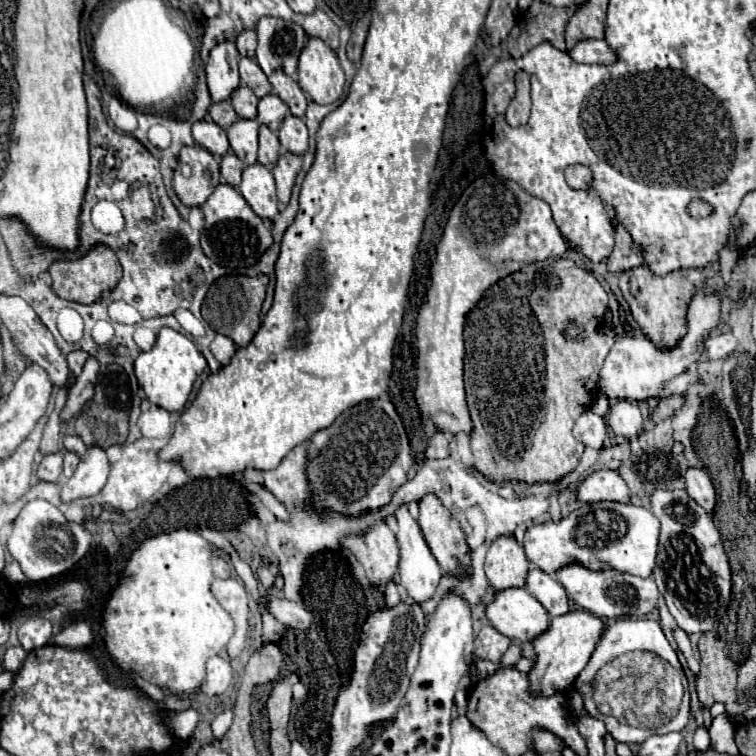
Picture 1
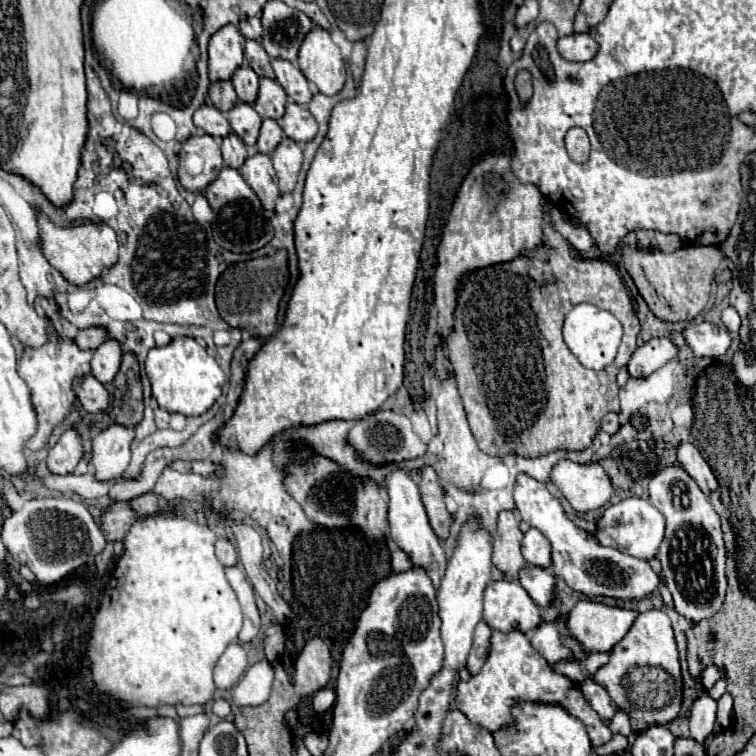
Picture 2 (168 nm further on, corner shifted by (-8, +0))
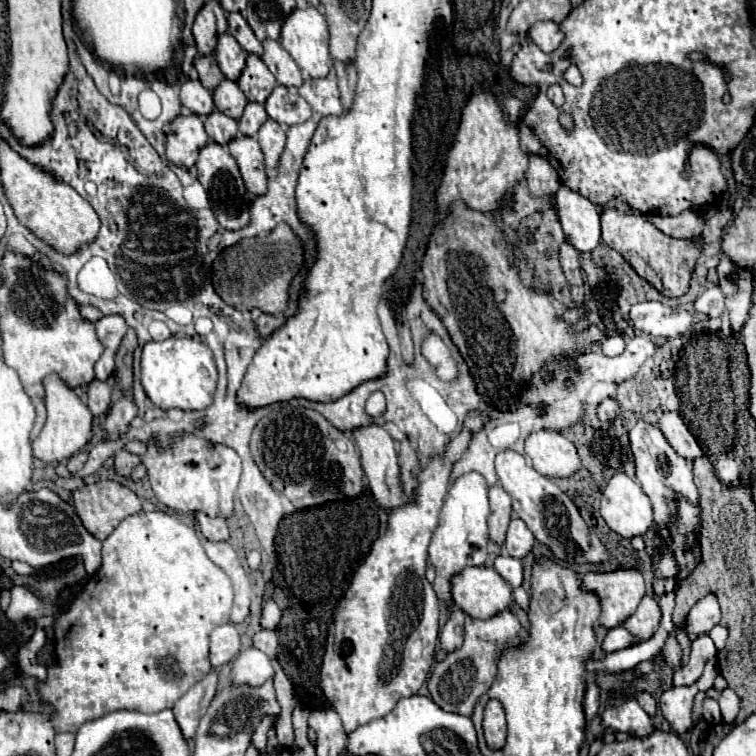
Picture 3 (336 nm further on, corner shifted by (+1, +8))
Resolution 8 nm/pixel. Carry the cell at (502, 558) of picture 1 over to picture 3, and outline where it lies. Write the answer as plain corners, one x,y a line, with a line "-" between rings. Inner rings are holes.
490,486
488,490
490,498
490,516
488,516
488,528
490,528
490,538
496,544
504,542
508,524
510,524
510,512
512,512
512,500
510,494
500,486

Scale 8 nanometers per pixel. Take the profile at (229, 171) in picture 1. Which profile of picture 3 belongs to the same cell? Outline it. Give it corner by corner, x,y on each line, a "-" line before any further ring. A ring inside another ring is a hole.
212,110
204,118
204,128
206,128
208,136
222,146
226,146
238,134
238,122
218,110

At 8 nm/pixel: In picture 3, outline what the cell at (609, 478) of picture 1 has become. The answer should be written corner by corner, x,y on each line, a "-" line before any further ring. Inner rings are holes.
554,430
530,432
526,436
526,456
544,476
572,476
582,466
574,444

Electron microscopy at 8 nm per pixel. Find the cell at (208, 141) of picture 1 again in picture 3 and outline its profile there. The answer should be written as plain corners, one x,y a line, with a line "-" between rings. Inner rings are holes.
186,80
182,84
180,90
180,100
184,104
184,108
188,108
190,112
198,114
198,116
208,116
214,110
214,102
212,102
212,92
206,90
200,80

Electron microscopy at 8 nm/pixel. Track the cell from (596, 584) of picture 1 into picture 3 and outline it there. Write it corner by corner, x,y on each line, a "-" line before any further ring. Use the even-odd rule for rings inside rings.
502,450
496,454
494,464
496,464
496,474
500,484
512,496
514,512
526,522
526,526
536,536
536,540
550,546
556,558
570,564
572,562
602,564
608,558
606,548
602,546
598,536
586,526
574,502
550,478
538,474
522,454
514,450

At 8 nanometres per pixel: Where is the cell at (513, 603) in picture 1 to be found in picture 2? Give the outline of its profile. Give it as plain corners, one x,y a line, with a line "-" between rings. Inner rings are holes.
499,580
485,588
483,596
483,620
499,632
527,632
535,630
543,618
541,608
531,602
531,596
519,582

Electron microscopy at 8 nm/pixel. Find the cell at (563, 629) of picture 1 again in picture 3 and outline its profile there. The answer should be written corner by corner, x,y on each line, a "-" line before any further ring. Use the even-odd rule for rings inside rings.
638,568
586,572
582,576
582,584
586,590
598,594
602,604
602,614
598,622
606,628
616,628
624,624
646,594
646,584

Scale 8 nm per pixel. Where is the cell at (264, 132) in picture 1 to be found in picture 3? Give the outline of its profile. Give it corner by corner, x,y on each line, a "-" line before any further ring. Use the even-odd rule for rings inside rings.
248,102
246,108
244,108
242,118
238,120
240,132
246,134
246,136
256,136
258,128
260,128
266,120
268,120
268,114
266,114
264,106
258,104
258,102

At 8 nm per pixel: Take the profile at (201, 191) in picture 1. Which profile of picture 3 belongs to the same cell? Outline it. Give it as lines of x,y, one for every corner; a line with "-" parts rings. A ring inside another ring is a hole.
192,112
180,114
170,122
166,156
174,164
184,164
186,168
190,168
196,164
198,152
206,142
208,142
208,136
206,136
202,118

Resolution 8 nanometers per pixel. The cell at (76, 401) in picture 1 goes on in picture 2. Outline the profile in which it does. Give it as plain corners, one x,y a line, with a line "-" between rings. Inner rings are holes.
105,340
95,352
93,352
93,360
91,360
91,374
103,382
109,384
121,364
121,348
115,340

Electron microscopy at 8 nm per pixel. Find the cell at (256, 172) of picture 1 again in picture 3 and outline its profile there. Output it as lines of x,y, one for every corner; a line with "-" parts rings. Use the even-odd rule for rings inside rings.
236,136
228,142
228,150
230,150
232,158
238,162
238,168
246,182
246,188
254,196
266,194
268,178
266,178
264,158
262,158
258,140
254,136

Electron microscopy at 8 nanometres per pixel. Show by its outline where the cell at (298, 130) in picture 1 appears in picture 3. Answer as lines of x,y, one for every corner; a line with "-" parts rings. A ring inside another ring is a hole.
276,86
264,102
268,116
280,124
300,124
310,118
310,104
294,90
286,86

